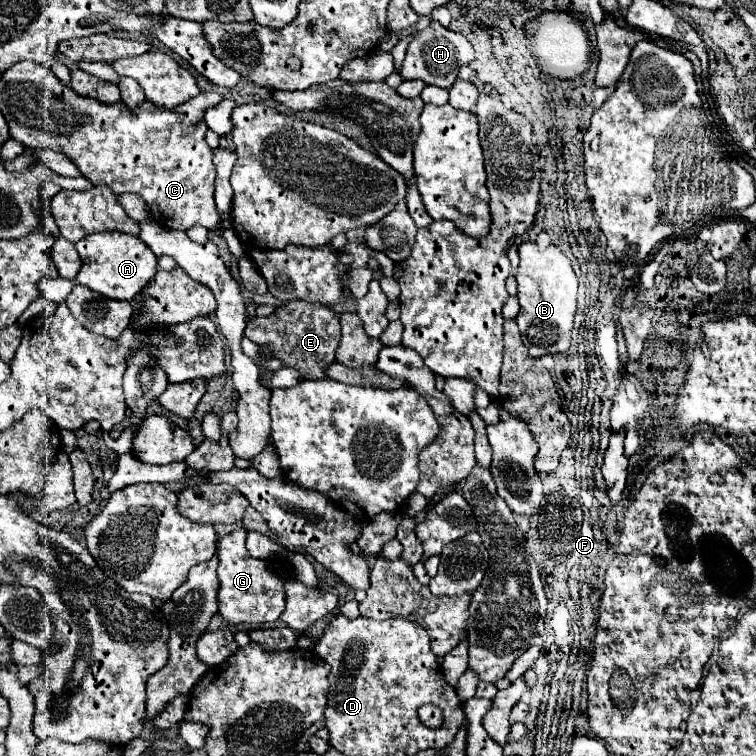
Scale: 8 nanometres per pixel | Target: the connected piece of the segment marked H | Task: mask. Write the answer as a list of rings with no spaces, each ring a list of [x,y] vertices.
[[[431,20],[429,26],[425,30],[417,32],[413,36],[413,40],[409,42],[407,56],[401,66],[401,76],[403,76],[403,80],[423,80],[425,84],[433,84],[439,88],[451,88],[459,74],[459,68],[463,64],[469,64],[473,58],[475,58],[473,46],[463,34],[451,32],[451,30],[443,28],[437,20]]]

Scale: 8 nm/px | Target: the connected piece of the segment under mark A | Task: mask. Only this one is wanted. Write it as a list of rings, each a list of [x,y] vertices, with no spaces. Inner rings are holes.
[[[101,232],[93,236],[85,236],[85,240],[79,240],[75,244],[83,266],[75,278],[77,284],[87,286],[89,290],[103,294],[113,300],[127,300],[133,302],[133,298],[147,286],[147,282],[157,272],[157,258],[147,248],[143,240],[131,234],[123,232]]]

